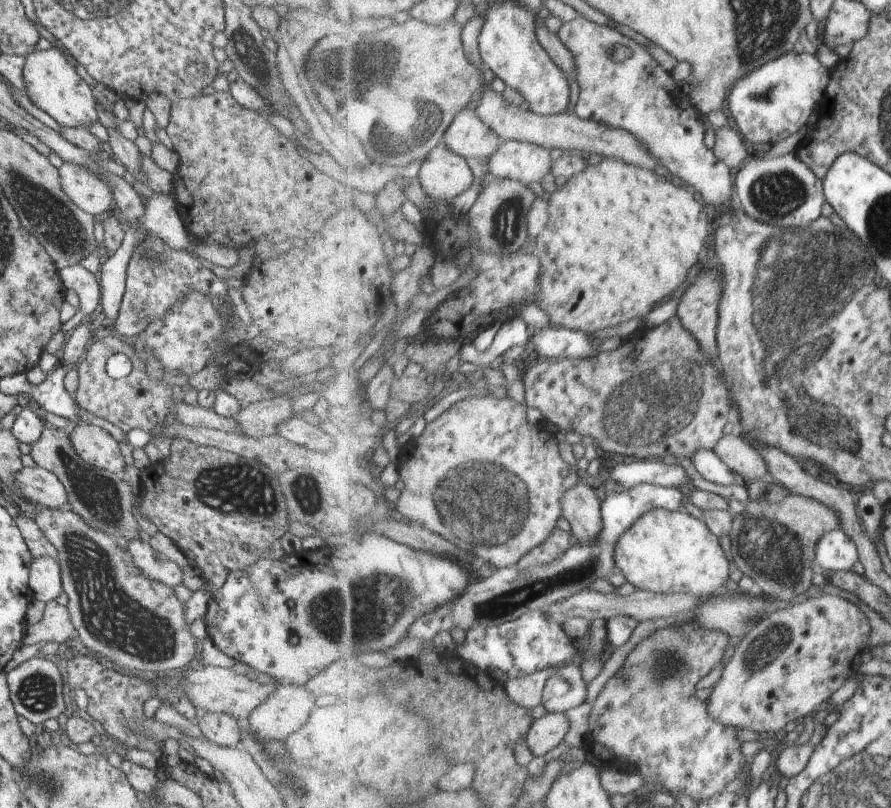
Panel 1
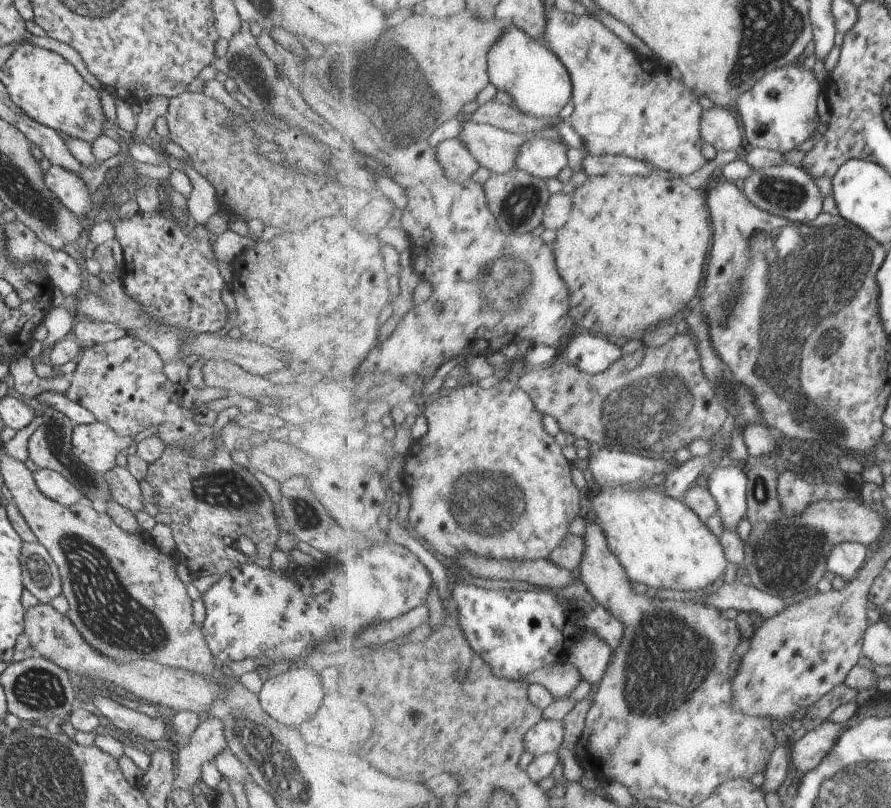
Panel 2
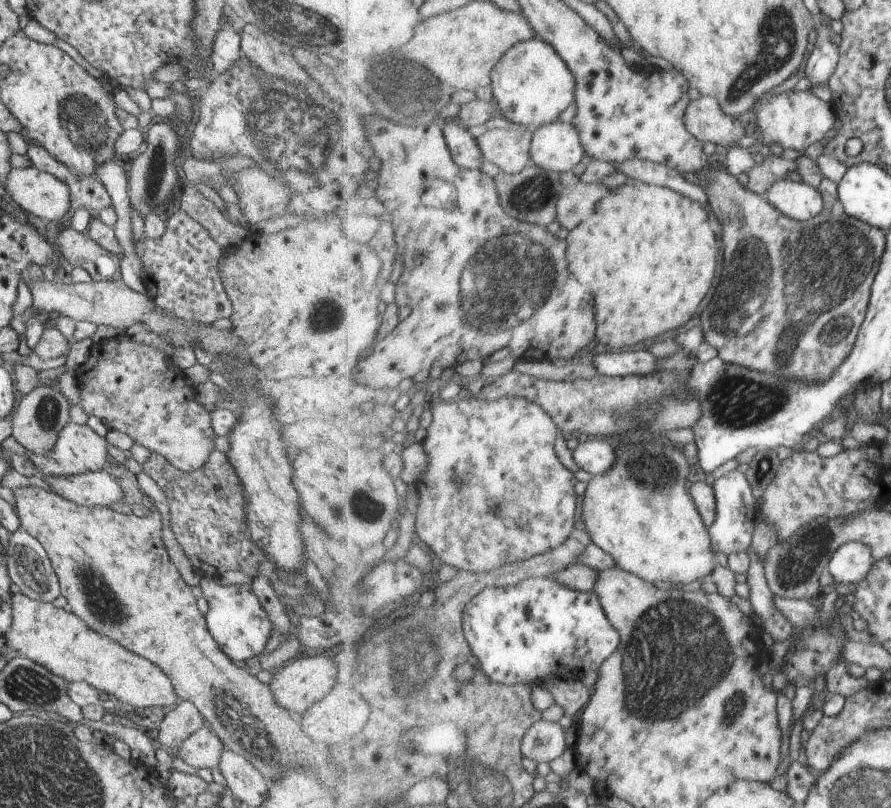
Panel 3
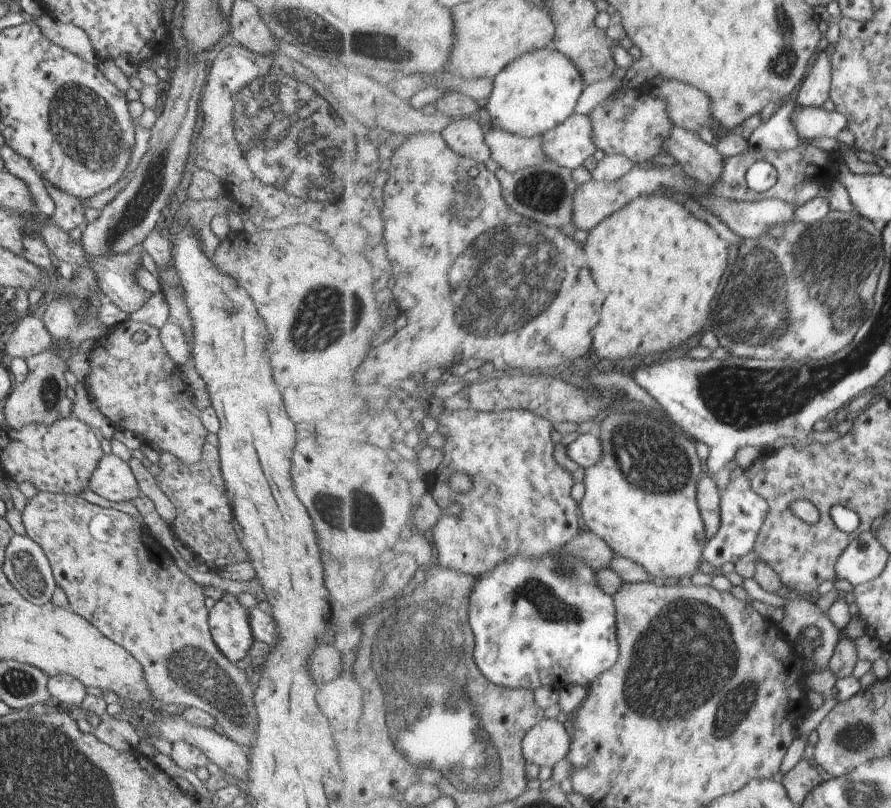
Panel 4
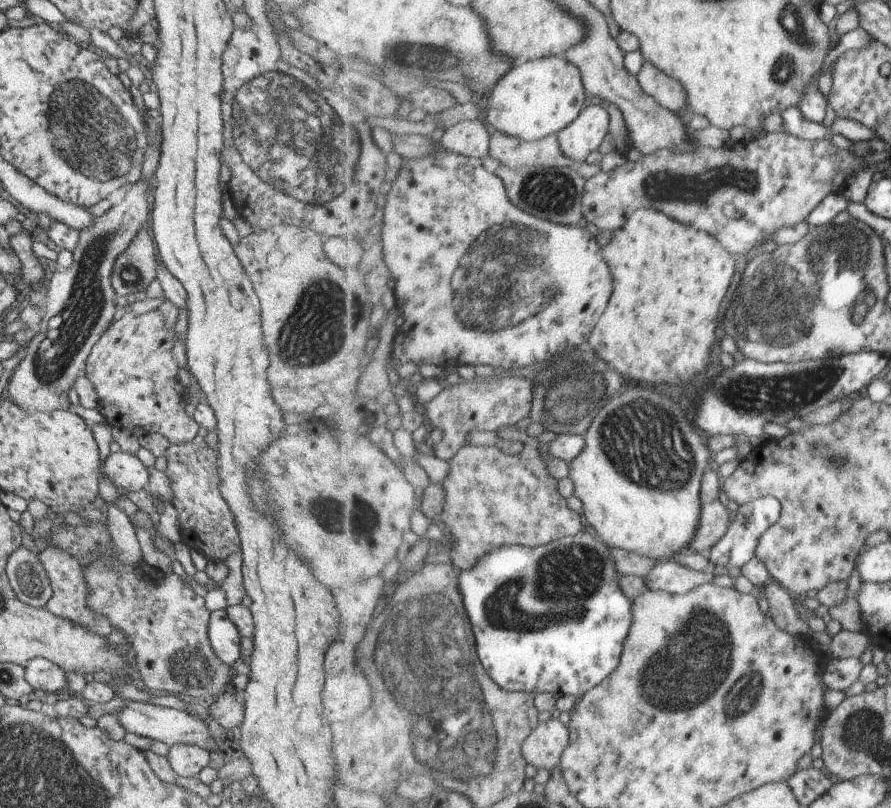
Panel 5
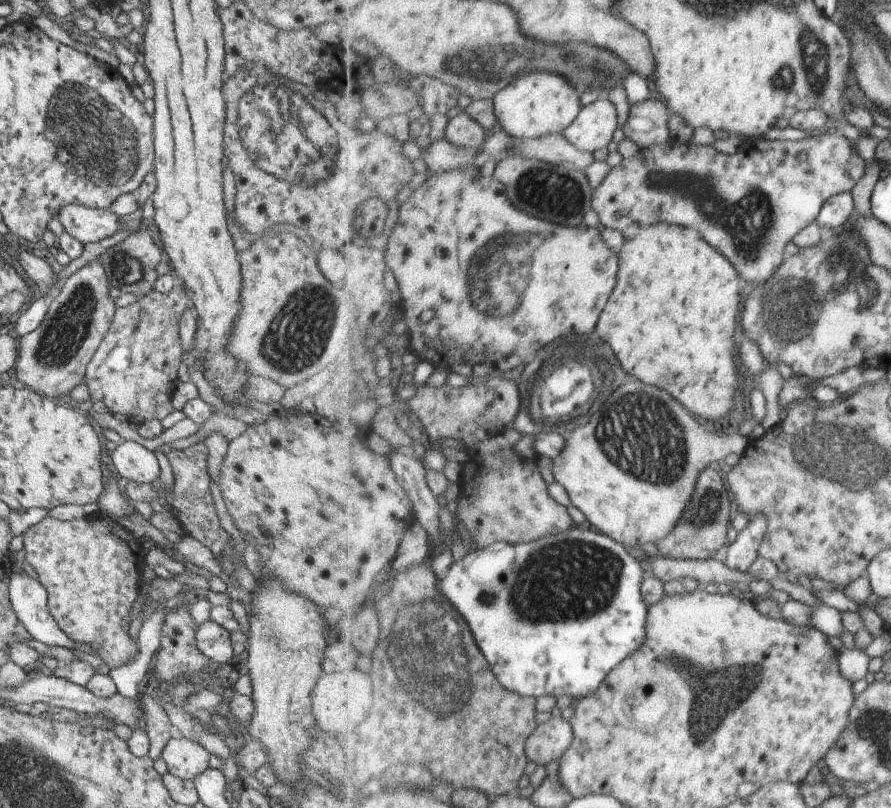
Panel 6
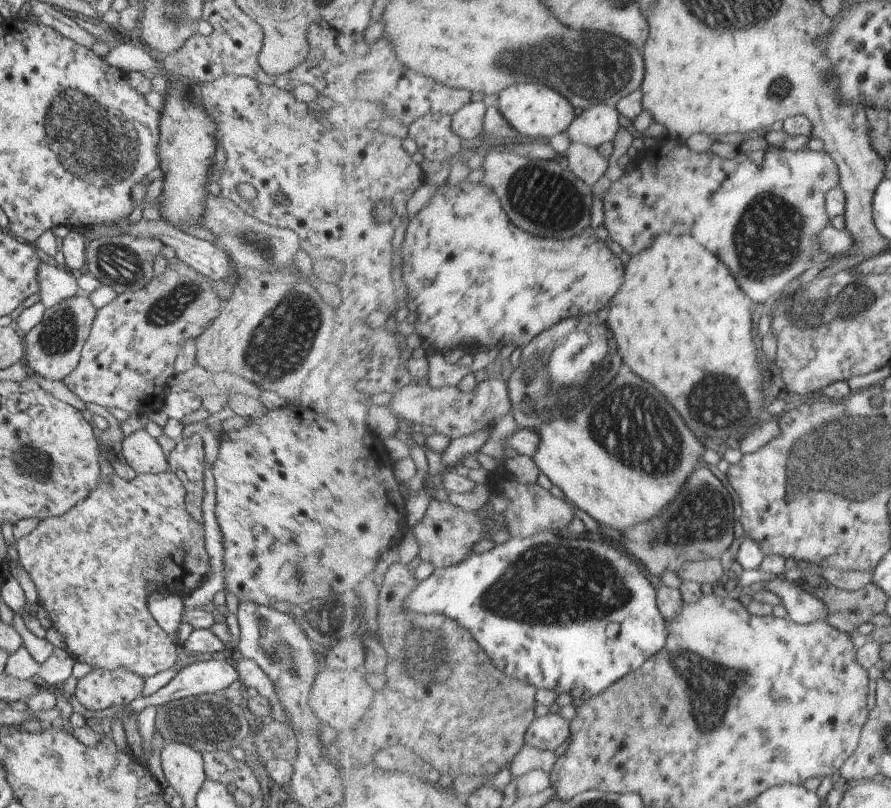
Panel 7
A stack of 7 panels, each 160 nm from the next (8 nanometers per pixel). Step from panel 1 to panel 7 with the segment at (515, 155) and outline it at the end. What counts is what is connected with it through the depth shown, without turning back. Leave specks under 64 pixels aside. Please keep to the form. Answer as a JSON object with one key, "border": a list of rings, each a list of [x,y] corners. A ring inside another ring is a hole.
{"border":[[[596,103],[576,117],[567,134],[570,142],[599,148],[601,144],[615,140],[619,128],[625,124],[617,106]]]}

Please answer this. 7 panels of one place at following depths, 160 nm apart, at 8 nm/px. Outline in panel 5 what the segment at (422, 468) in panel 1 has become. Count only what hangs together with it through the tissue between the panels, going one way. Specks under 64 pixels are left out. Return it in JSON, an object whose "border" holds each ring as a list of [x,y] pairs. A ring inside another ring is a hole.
{"border":[[[515,426],[503,427],[503,430],[497,431],[497,436],[499,438],[503,438],[507,440],[507,442],[511,442],[511,448],[513,446],[517,446],[517,448],[521,448],[523,446],[522,451],[518,454],[515,452],[505,452],[499,448],[499,446],[488,446],[488,445],[479,445],[474,446],[473,444],[463,445],[459,452],[448,462],[448,466],[450,467],[448,473],[446,474],[443,482],[441,483],[444,486],[446,501],[444,502],[444,509],[442,510],[442,515],[440,516],[441,522],[443,522],[442,526],[449,528],[450,536],[452,537],[452,545],[449,550],[449,558],[451,560],[451,564],[455,565],[459,570],[469,571],[472,569],[486,554],[501,548],[502,546],[513,546],[513,545],[523,545],[524,547],[535,548],[540,547],[546,544],[549,544],[551,541],[559,540],[563,537],[570,537],[576,534],[579,534],[583,530],[583,522],[581,522],[581,516],[574,512],[567,506],[567,498],[559,492],[559,479],[555,478],[555,476],[551,476],[547,471],[547,462],[543,459],[543,454],[541,454],[541,450],[539,450],[539,446],[541,446],[541,442],[539,442],[539,438],[531,437],[527,434],[526,429],[519,429]]]}

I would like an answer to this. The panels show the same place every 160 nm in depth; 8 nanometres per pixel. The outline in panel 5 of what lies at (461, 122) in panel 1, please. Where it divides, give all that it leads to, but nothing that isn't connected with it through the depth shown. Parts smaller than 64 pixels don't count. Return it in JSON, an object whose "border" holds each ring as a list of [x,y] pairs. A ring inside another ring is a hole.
{"border":[[[493,129],[489,135],[489,154],[487,155],[512,169],[573,166],[573,161],[562,153],[558,133],[536,141],[522,141]]]}

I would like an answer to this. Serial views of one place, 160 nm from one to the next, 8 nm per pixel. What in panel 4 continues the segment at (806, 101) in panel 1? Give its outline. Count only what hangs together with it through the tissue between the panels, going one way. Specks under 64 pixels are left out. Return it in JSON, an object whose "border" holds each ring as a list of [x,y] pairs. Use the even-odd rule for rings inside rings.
{"border":[[[797,105],[792,114],[792,123],[802,140],[837,138],[848,126],[847,117],[837,110],[829,111],[818,106]]]}

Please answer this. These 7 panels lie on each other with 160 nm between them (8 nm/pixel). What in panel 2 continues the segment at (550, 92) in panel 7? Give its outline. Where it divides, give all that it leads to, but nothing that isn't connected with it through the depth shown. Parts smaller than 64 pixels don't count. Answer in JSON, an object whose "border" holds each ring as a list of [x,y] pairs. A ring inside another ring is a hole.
{"border":[[[515,25],[505,26],[507,32],[501,36],[493,49],[490,50],[490,82],[497,90],[508,92],[513,98],[513,104],[519,107],[524,113],[532,117],[557,117],[557,114],[571,102],[574,96],[574,80],[570,71],[563,64],[562,59],[558,57],[543,41],[531,38],[525,31]]]}

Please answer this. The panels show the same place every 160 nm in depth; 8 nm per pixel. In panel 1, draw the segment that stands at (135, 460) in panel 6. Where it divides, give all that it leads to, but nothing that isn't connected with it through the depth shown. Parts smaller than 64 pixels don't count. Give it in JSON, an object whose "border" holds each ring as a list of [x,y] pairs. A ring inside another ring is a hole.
{"border":[[[23,467],[16,472],[14,484],[26,503],[46,509],[58,509],[67,502],[66,492],[59,479],[41,467]]]}

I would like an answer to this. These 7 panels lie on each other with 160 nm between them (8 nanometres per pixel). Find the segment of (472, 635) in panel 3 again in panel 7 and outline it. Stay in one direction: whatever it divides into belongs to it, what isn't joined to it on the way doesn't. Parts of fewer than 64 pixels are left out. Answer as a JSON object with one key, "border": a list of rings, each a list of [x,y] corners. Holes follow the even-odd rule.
{"border":[[[541,531],[530,537],[510,537],[502,543],[496,544],[491,549],[479,554],[471,553],[463,559],[461,563],[450,567],[435,569],[435,571],[424,581],[419,582],[415,590],[407,596],[404,601],[404,608],[411,614],[426,615],[429,613],[439,613],[447,615],[461,626],[474,634],[477,642],[486,650],[490,659],[499,670],[505,674],[531,683],[539,689],[553,690],[557,695],[572,694],[575,698],[583,701],[592,699],[617,684],[623,677],[638,671],[649,662],[651,657],[655,657],[666,645],[669,631],[666,630],[666,620],[658,605],[658,592],[649,582],[645,568],[637,561],[631,558],[626,551],[621,552],[619,547],[610,540],[597,540],[591,534],[580,534],[571,537],[559,536],[554,531]]]}

